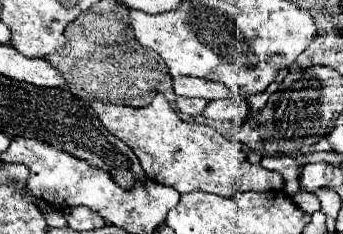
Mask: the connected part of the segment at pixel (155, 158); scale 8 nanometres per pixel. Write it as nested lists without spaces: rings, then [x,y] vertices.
[[[156,94],[152,104],[142,108],[102,102],[92,102],[92,108],[104,128],[134,150],[150,180],[172,186],[180,194],[204,190],[218,196],[234,196],[244,191],[266,192],[284,188],[284,178],[278,172],[252,166],[248,162],[240,142],[224,138],[210,126],[180,120],[178,112],[164,98],[164,94]]]

